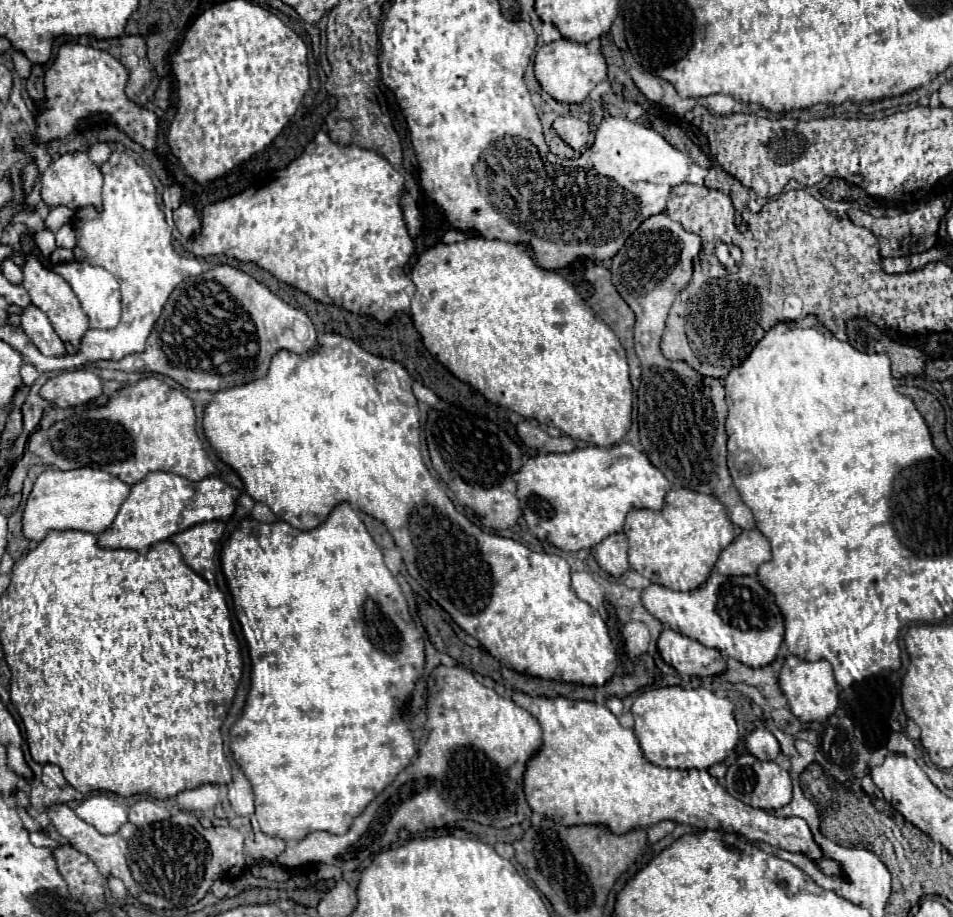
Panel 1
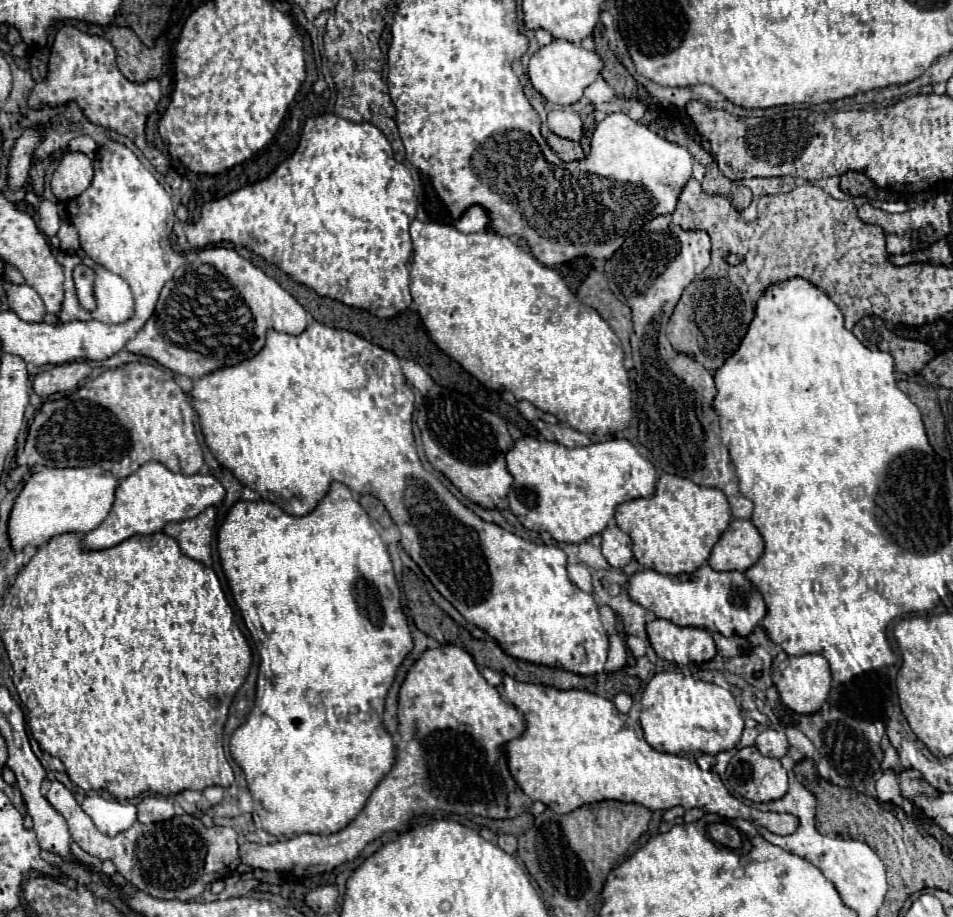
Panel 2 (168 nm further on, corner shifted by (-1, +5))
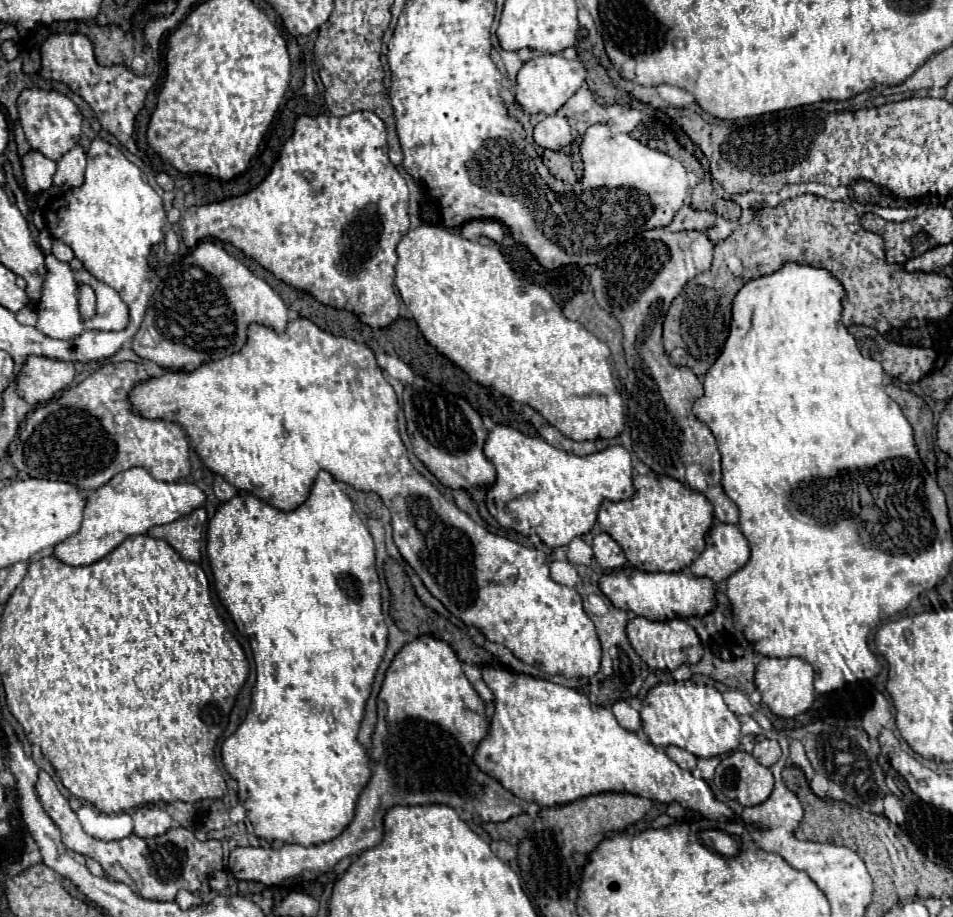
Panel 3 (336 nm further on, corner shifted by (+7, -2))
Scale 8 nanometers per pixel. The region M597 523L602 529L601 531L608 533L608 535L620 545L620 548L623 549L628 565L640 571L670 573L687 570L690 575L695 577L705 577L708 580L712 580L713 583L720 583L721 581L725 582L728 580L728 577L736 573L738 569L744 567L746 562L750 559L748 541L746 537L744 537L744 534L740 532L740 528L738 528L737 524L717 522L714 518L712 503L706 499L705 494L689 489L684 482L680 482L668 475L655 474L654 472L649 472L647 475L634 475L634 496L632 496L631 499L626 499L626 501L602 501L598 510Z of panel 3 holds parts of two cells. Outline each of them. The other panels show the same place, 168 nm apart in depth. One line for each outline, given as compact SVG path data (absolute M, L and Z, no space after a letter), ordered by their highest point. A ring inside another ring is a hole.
M649 472L647 475L634 475L634 496L626 501L602 501L598 510L597 523L604 533L608 533L623 549L628 565L647 572L681 572L704 551L706 532L716 522L713 506L705 494L689 489L668 475Z
M714 522L712 527L706 532L705 549L699 557L689 565L688 573L695 577L705 577L713 583L720 583L728 580L738 569L744 567L750 559L750 547L744 534L740 532L737 524Z

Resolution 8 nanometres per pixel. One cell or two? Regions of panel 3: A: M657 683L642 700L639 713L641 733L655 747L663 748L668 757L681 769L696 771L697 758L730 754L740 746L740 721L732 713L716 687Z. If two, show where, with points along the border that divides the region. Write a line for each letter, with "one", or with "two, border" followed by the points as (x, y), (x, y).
A: two, border (663, 748), (667, 744), (674, 744), (697, 757)

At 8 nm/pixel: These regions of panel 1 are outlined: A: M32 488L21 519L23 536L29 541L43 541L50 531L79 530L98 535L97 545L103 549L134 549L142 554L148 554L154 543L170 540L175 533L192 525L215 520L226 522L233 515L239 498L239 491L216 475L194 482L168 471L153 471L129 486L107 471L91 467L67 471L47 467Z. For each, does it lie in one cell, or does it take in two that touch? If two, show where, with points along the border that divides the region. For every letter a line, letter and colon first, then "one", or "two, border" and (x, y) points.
A: two, border (131, 486), (116, 515), (108, 527), (98, 536)

